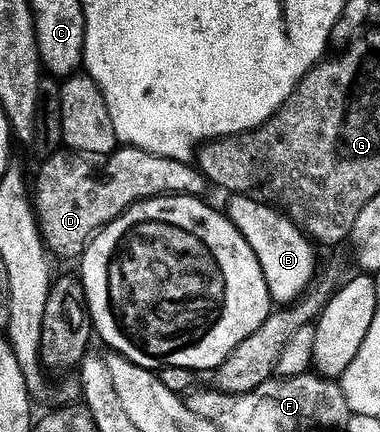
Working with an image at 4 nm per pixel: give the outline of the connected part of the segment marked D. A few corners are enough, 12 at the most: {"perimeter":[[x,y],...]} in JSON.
{"perimeter":[[120,147],[46,158],[34,204],[46,248],[80,258],[138,201],[206,198],[194,164]]}

